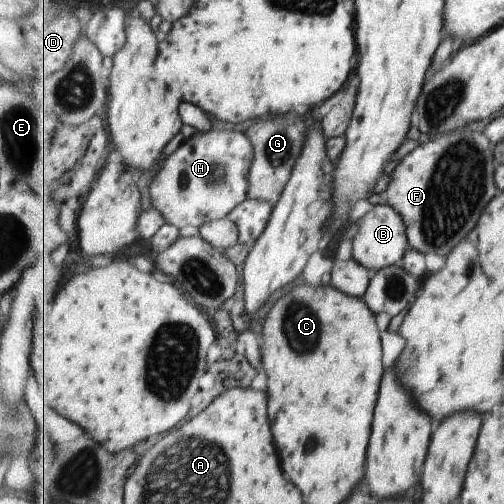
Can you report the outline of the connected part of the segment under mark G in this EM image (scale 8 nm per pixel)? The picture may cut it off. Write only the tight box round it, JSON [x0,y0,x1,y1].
[244,116,306,206]

